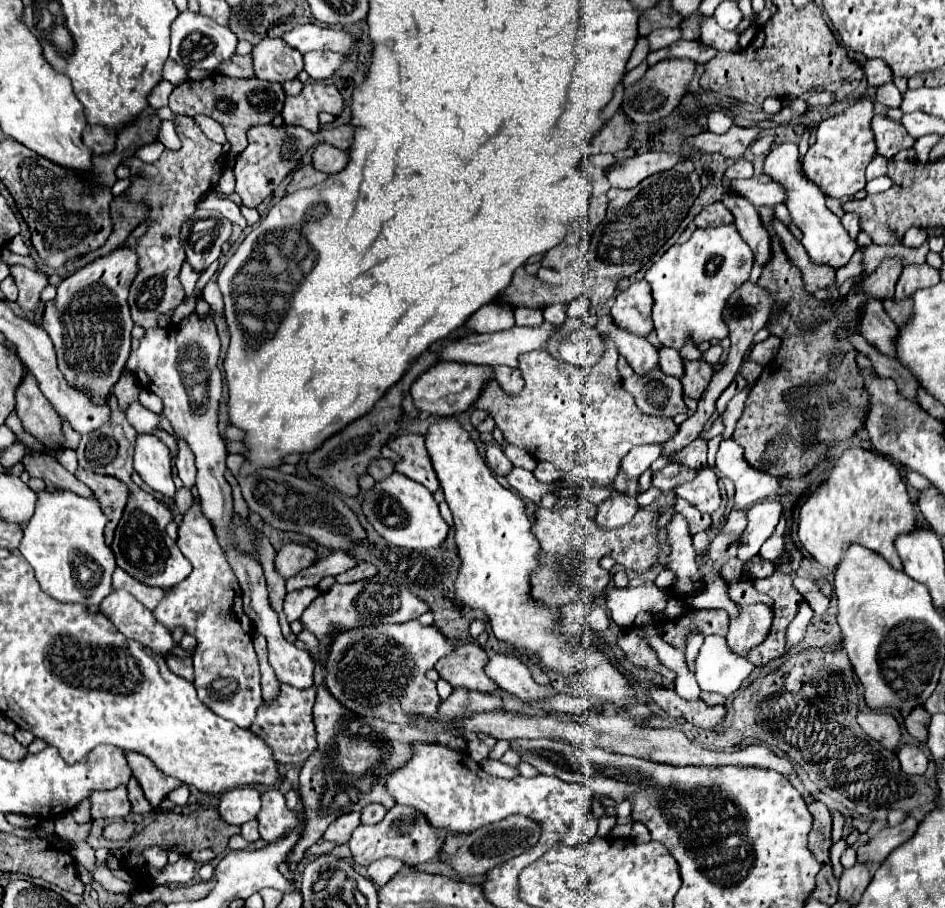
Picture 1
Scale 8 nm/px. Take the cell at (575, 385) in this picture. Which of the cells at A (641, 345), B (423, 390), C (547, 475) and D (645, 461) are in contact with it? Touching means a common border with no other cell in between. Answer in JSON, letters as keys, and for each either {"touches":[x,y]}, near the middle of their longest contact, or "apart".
{"A":{"touches":[613,344]},"B":{"touches":[482,390]},"C":{"touches":[552,464]},"D":{"touches":[633,447]}}

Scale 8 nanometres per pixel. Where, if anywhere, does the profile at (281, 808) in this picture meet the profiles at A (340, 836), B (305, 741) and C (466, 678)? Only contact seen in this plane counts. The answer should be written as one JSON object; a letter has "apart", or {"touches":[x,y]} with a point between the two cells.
{"A":"apart","B":"apart","C":"apart"}

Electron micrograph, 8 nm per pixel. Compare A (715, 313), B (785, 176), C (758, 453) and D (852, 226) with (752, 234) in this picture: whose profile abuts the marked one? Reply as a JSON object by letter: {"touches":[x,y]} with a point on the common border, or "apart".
{"A":{"touches":[746,242]},"B":"apart","C":{"touches":[769,253]},"D":"apart"}

